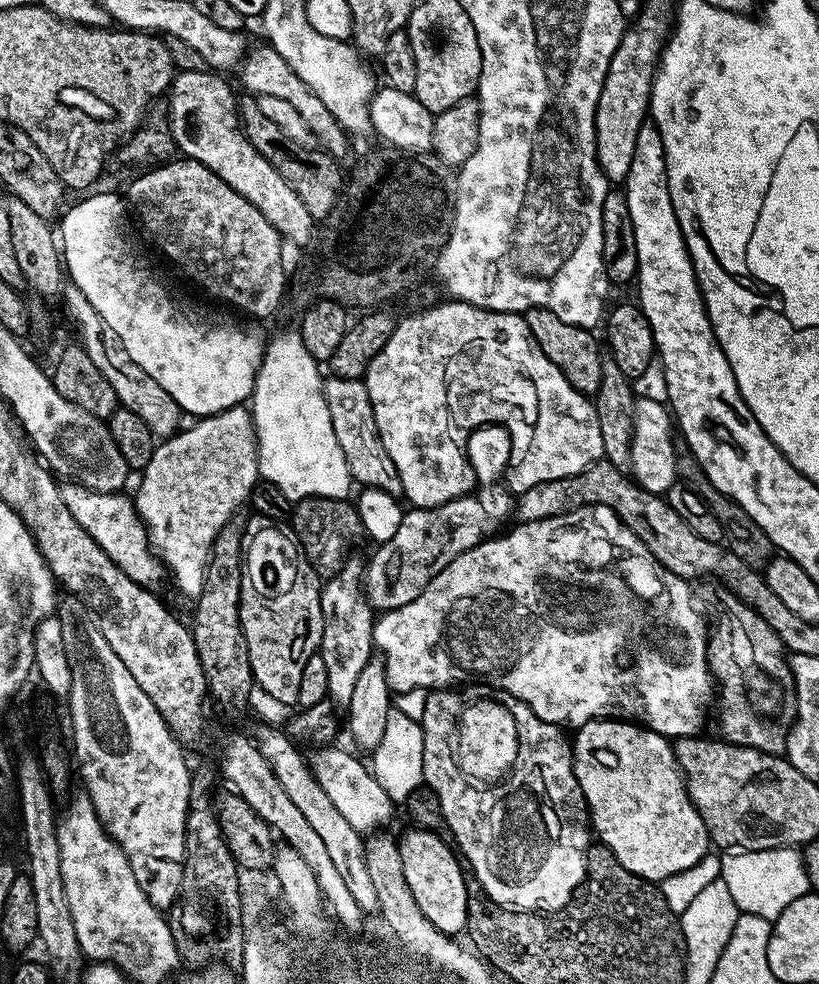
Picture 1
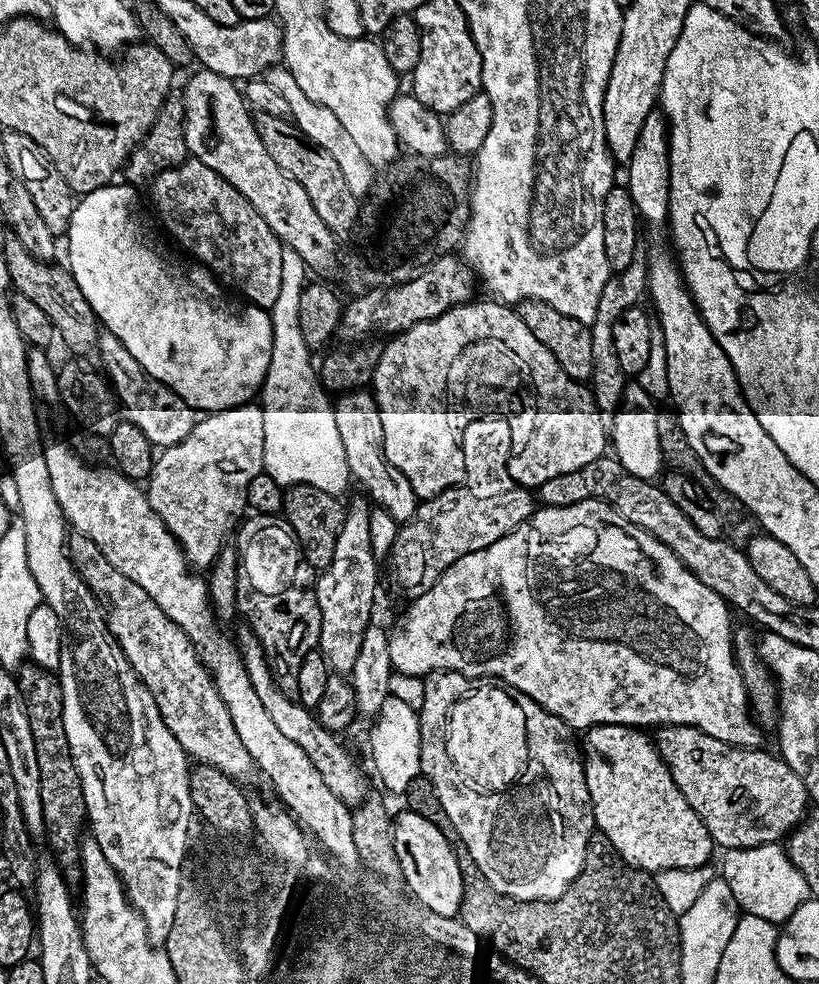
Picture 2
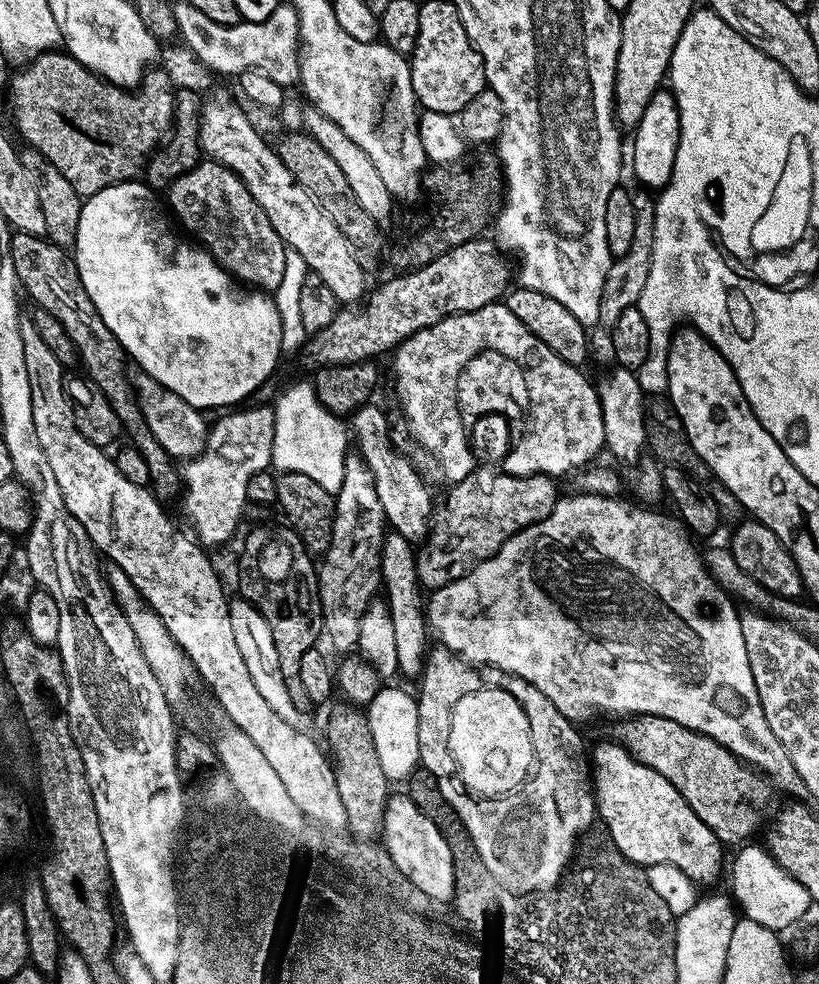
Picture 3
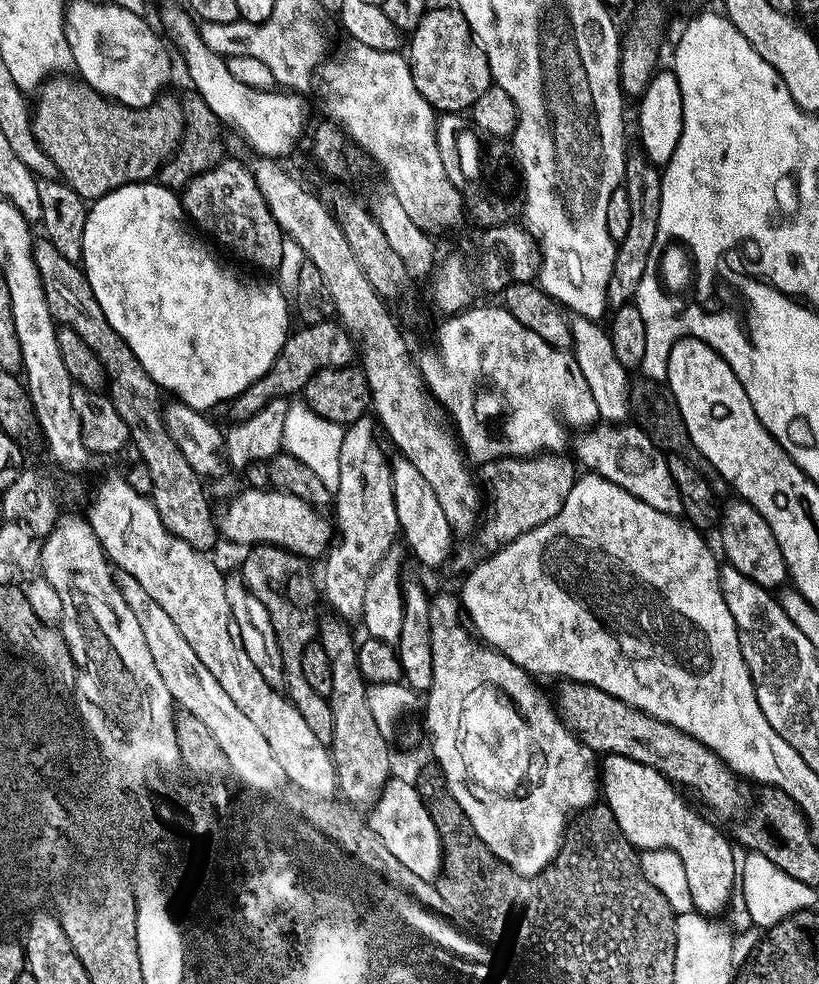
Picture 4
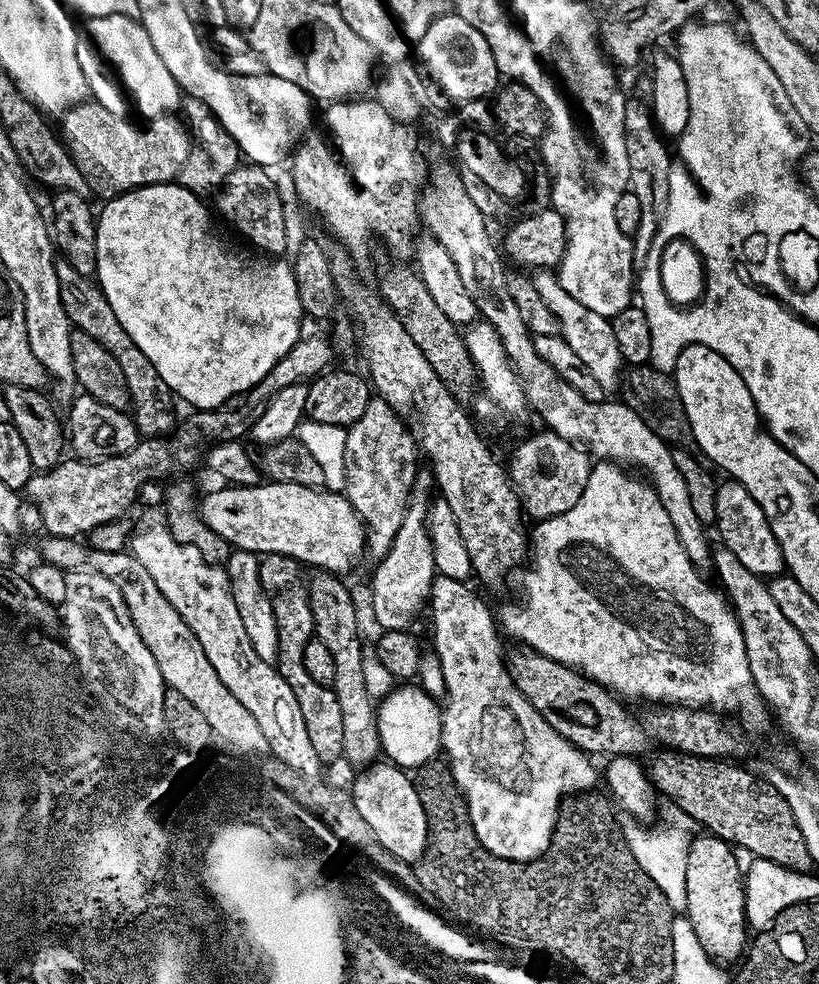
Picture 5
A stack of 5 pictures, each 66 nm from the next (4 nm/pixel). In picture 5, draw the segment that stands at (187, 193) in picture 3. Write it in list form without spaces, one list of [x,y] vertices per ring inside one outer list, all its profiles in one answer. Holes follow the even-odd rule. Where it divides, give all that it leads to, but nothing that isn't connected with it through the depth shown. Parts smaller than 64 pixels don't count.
[[[247,162],[241,163],[239,166],[237,166],[235,169],[233,169],[232,173],[227,176],[223,182],[223,184],[220,185],[218,191],[215,193],[214,199],[216,198],[216,208],[215,211],[218,213],[220,211],[220,216],[222,219],[225,220],[226,223],[229,224],[232,228],[237,228],[238,231],[241,232],[242,235],[245,236],[246,239],[249,240],[250,243],[253,244],[253,249],[259,250],[261,253],[267,254],[269,257],[272,258],[280,258],[285,255],[285,253],[288,252],[288,229],[290,227],[290,221],[287,220],[286,217],[284,217],[284,200],[282,197],[280,197],[280,192],[278,189],[276,189],[276,184],[274,181],[272,181],[272,175],[273,173],[271,171],[265,170],[260,167],[258,164],[249,164]]]

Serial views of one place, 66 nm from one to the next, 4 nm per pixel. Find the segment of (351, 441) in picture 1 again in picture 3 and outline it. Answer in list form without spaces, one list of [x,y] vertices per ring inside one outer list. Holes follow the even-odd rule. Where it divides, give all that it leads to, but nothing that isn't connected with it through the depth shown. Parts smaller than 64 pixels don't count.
[[[376,402],[364,404],[351,414],[350,432],[354,437],[355,447],[356,444],[360,447],[357,448],[358,455],[363,458],[365,466],[372,472],[387,527],[391,531],[404,535],[408,541],[423,541],[434,520],[432,496],[427,488],[429,485],[410,461],[396,453],[396,448],[392,445],[392,432],[388,429],[387,414],[376,405]]]

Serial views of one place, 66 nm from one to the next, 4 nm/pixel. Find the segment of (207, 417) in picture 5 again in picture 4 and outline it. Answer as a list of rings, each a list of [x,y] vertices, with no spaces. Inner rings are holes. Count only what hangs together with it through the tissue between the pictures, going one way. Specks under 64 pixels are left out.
[[[335,319],[317,324],[305,324],[297,329],[297,332],[295,329],[289,335],[287,342],[284,343],[278,354],[278,358],[274,358],[270,370],[266,370],[266,374],[262,374],[262,378],[255,380],[245,392],[238,394],[235,400],[231,401],[227,411],[229,410],[229,421],[232,424],[241,424],[254,418],[254,414],[258,414],[258,410],[262,410],[270,402],[295,397],[292,396],[295,392],[296,395],[303,393],[310,378],[313,378],[314,374],[318,374],[320,370],[346,367],[353,363],[354,341],[348,335],[343,324]]]

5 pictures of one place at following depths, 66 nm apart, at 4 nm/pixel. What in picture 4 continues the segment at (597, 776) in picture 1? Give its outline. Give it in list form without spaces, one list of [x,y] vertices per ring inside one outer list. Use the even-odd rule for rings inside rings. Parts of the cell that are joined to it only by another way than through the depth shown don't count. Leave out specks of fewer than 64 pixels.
[[[605,755],[602,760],[602,800],[608,809],[614,814],[622,834],[627,840],[635,841],[636,832],[656,832],[657,848],[669,848],[678,858],[682,858],[682,866],[686,870],[686,882],[690,886],[690,898],[695,911],[709,917],[716,915],[728,904],[738,884],[738,856],[732,853],[734,844],[728,840],[708,820],[703,820],[682,797],[681,793],[674,787],[672,781],[667,780],[656,768],[642,766],[642,762],[634,762],[630,758],[621,756]]]

